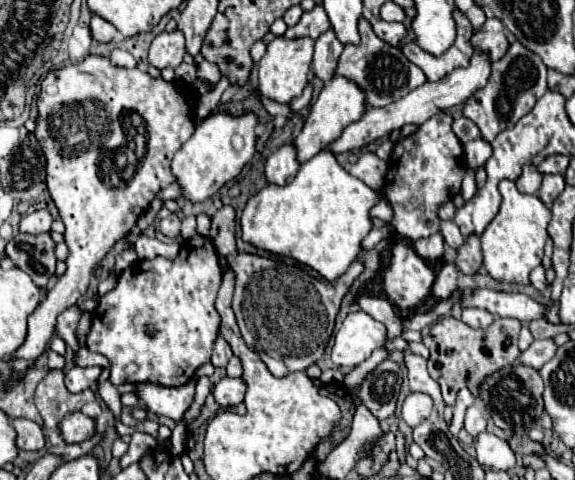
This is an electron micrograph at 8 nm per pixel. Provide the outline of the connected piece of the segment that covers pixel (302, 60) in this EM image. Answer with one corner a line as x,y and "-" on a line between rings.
277,36
269,46
261,62
257,64
259,68
259,92
275,102
289,104
293,98
297,98
305,84
309,82
309,70
311,70
311,58
313,58
313,38
297,38
289,40
287,36

